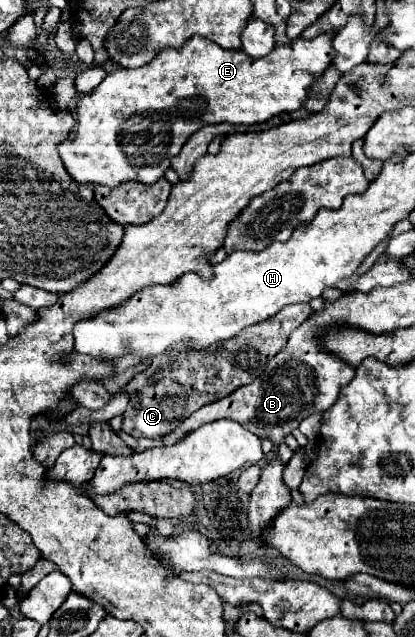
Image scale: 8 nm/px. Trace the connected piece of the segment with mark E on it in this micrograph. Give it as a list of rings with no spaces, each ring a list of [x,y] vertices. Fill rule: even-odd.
[[[325,31],[311,41],[297,37],[287,45],[277,45],[267,57],[259,59],[249,57],[243,49],[223,49],[209,39],[195,35],[181,49],[163,49],[143,67],[115,69],[91,93],[81,95],[77,101],[75,125],[69,137],[59,145],[63,165],[77,183],[117,187],[123,181],[141,181],[151,185],[165,175],[169,159],[175,157],[183,143],[201,127],[219,123],[253,125],[263,123],[273,115],[301,109],[309,99],[311,85],[325,73],[335,57],[335,35],[337,31]]]

